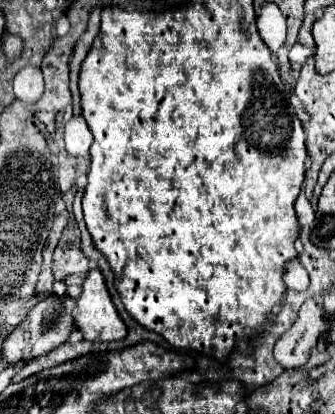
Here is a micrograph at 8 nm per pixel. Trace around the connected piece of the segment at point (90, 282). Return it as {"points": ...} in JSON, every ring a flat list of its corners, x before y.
{"points":[[99,269,87,273,81,297,77,299,77,315,73,317,75,329,81,331,87,341,119,341,127,335,127,327,121,321,111,295,107,293,105,279]]}

